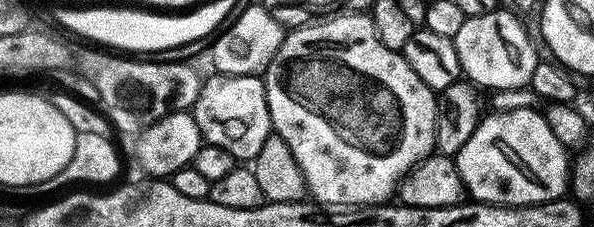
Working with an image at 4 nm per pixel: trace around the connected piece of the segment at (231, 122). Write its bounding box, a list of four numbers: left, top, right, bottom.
[192,74,271,162]

